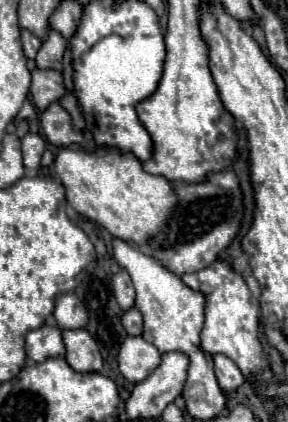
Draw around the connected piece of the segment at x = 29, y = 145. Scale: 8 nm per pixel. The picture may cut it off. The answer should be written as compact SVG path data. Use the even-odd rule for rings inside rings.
M26 134L22 138L22 154L24 154L24 166L30 170L36 170L40 166L40 156L44 152L44 138L40 134Z

